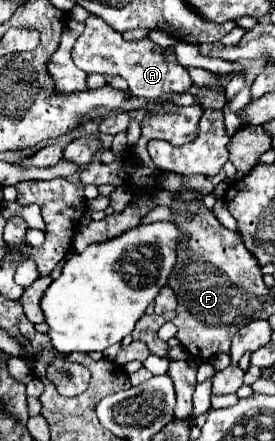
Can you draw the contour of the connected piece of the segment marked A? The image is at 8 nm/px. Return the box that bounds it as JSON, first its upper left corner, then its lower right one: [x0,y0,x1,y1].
[72,17,194,101]

